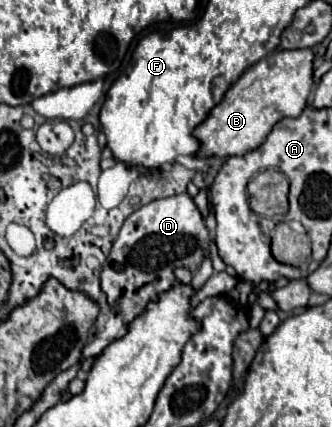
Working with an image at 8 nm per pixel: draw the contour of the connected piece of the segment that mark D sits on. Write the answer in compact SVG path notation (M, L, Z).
M190 194L152 200L138 208L126 218L102 268L102 292L110 308L122 316L124 324L130 324L138 314L146 312L148 302L156 302L158 294L178 284L174 268L186 268L190 272L200 268L202 260L210 256L210 242L210 230Z

